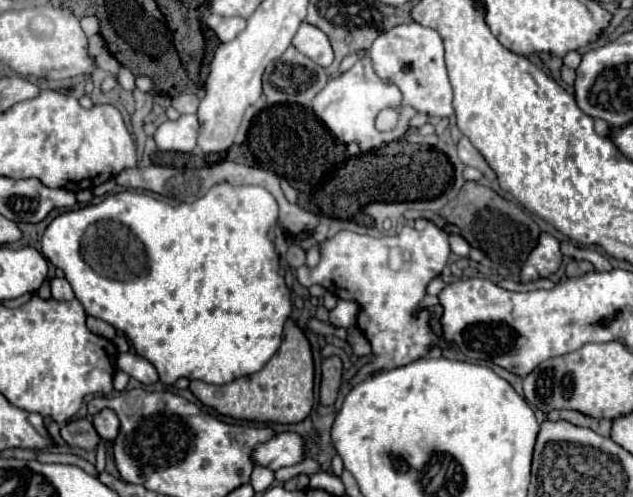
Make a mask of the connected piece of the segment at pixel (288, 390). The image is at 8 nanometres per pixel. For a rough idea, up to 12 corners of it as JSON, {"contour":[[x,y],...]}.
{"contour":[[288,319],[262,371],[190,391],[222,415],[300,423],[314,405],[310,343]]}

